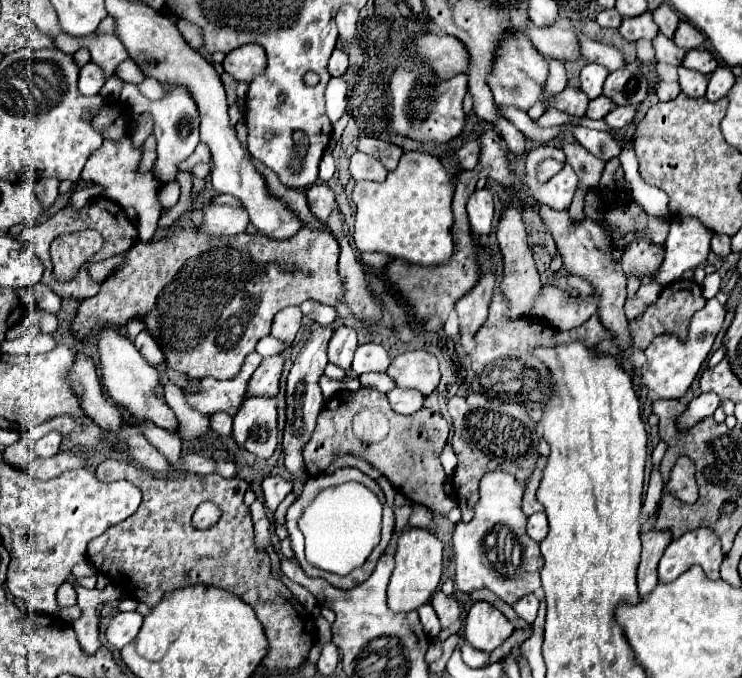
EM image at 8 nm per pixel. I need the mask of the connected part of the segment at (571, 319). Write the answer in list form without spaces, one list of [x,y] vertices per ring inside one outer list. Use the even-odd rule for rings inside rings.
[[[544,286],[526,314],[532,320],[546,320],[556,330],[572,330],[584,324],[598,310],[598,298],[590,294],[588,298],[570,296],[566,290],[558,286]]]

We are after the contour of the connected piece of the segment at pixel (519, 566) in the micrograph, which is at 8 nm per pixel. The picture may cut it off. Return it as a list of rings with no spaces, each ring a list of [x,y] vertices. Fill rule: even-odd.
[[[488,472],[480,480],[480,500],[474,506],[472,522],[456,526],[452,546],[456,560],[456,586],[470,594],[478,588],[488,588],[504,602],[514,604],[518,598],[540,588],[542,556],[538,542],[526,534],[526,516],[520,508],[524,484],[516,482],[508,472]]]

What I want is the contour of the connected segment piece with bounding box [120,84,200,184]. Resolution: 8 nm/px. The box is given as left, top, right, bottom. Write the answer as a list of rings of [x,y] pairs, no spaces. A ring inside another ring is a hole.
[[[124,84],[122,94],[120,94],[120,102],[124,102],[126,106],[130,106],[132,112],[142,114],[148,112],[154,118],[154,136],[158,140],[158,160],[152,168],[152,172],[156,174],[156,178],[160,182],[172,182],[178,174],[178,162],[186,160],[196,144],[200,142],[198,138],[198,110],[196,110],[196,102],[192,102],[192,96],[188,94],[188,90],[184,90],[182,86],[170,86],[170,90],[164,94],[164,98],[152,102],[148,98],[144,98],[138,88],[134,84]],[[182,132],[186,132],[186,136],[182,136]]]

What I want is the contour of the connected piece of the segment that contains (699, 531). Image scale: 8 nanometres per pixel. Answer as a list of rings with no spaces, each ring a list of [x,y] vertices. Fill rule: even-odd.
[[[696,528],[670,542],[658,566],[660,582],[672,582],[690,566],[700,564],[710,580],[720,580],[720,564],[724,560],[720,538],[708,528]]]

